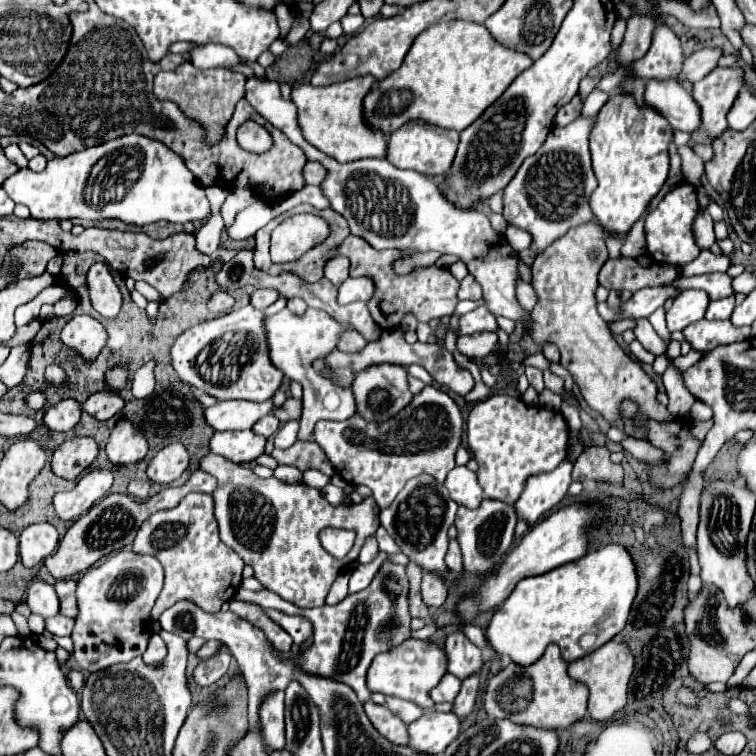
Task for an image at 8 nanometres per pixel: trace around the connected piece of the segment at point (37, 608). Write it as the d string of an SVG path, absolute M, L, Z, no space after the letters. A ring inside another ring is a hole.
M36 580L30 584L26 592L26 604L34 614L40 614L42 618L50 618L58 614L58 596L54 588L42 580Z

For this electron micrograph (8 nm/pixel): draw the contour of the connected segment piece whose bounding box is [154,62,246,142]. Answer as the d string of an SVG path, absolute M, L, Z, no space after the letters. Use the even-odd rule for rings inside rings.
M190 62L182 64L175 71L160 71L154 78L154 96L162 102L174 102L188 118L196 120L210 142L218 142L224 134L226 122L232 118L236 102L244 96L246 76L240 72L230 72L226 68L196 70Z

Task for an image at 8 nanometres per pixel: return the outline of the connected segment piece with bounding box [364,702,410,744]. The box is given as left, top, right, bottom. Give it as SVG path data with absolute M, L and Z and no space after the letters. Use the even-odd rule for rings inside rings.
M366 702L364 710L366 710L366 716L370 718L370 722L374 724L374 728L384 738L388 738L394 744L408 744L408 740L410 740L408 726L396 714L392 714L386 706L378 706L374 702Z

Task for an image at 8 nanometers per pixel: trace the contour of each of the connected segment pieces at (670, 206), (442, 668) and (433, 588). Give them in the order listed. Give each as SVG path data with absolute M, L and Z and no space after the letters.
M684 182L682 186L668 192L664 196L664 200L658 204L658 208L646 216L646 224L644 224L646 250L654 262L672 264L672 266L680 268L680 266L692 262L700 254L700 248L698 248L698 244L694 240L694 232L692 232L694 218L700 212L694 192L696 192L694 186Z
M406 640L402 646L394 646L394 650L382 652L372 660L372 666L368 668L368 688L372 692L382 692L386 696L396 696L402 700L416 702L424 710L434 708L434 702L430 698L430 690L442 680L446 674L446 652L432 640Z
M424 574L422 576L422 584L420 584L420 594L422 594L422 602L430 608L436 610L444 604L446 594L448 594L448 586L436 576L436 574Z

